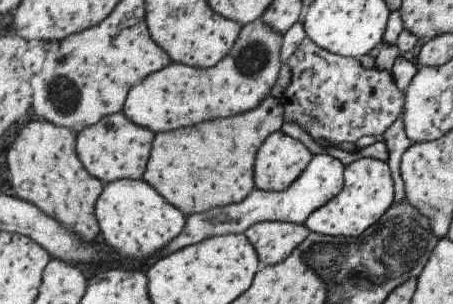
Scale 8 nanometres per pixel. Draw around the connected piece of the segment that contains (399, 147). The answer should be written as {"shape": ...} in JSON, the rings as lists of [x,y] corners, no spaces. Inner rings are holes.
{"shape":[[[401,117],[397,118],[387,131],[383,133],[384,143],[387,146],[389,159],[387,161],[394,181],[394,201],[405,199],[404,181],[400,174],[400,161],[403,153],[409,149],[412,141],[406,136],[404,123]]]}

